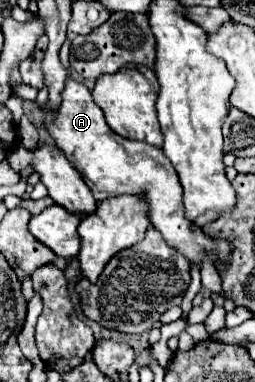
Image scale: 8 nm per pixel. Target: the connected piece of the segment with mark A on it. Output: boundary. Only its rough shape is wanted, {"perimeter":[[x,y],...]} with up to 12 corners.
{"perimeter":[[68,79],[44,129],[96,201],[144,193],[148,217],[188,261],[228,259],[184,217],[162,149],[116,135]]}

